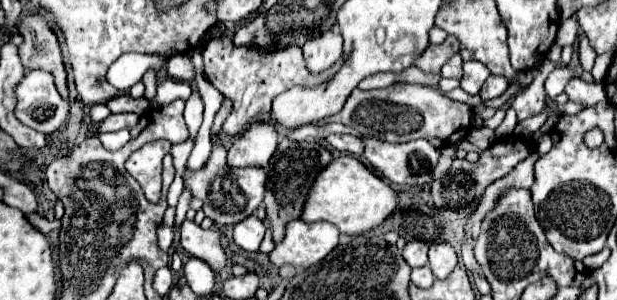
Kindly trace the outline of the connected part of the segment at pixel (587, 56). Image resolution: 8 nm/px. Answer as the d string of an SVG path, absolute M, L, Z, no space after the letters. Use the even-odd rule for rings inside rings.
M579 33L577 53L579 53L579 61L581 61L583 71L591 71L591 69L593 69L593 63L595 63L597 53L593 51L593 47L589 47L589 39L587 39L583 33Z

